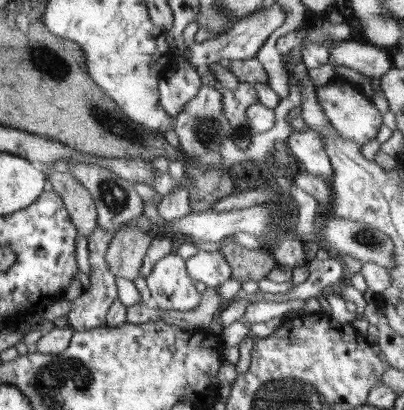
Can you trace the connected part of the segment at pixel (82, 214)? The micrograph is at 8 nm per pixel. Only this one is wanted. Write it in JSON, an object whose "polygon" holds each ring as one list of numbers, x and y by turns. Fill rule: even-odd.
{"polygon":[[67,170,48,173,48,186,62,199,80,236,88,236,98,227,98,212,91,194]]}

